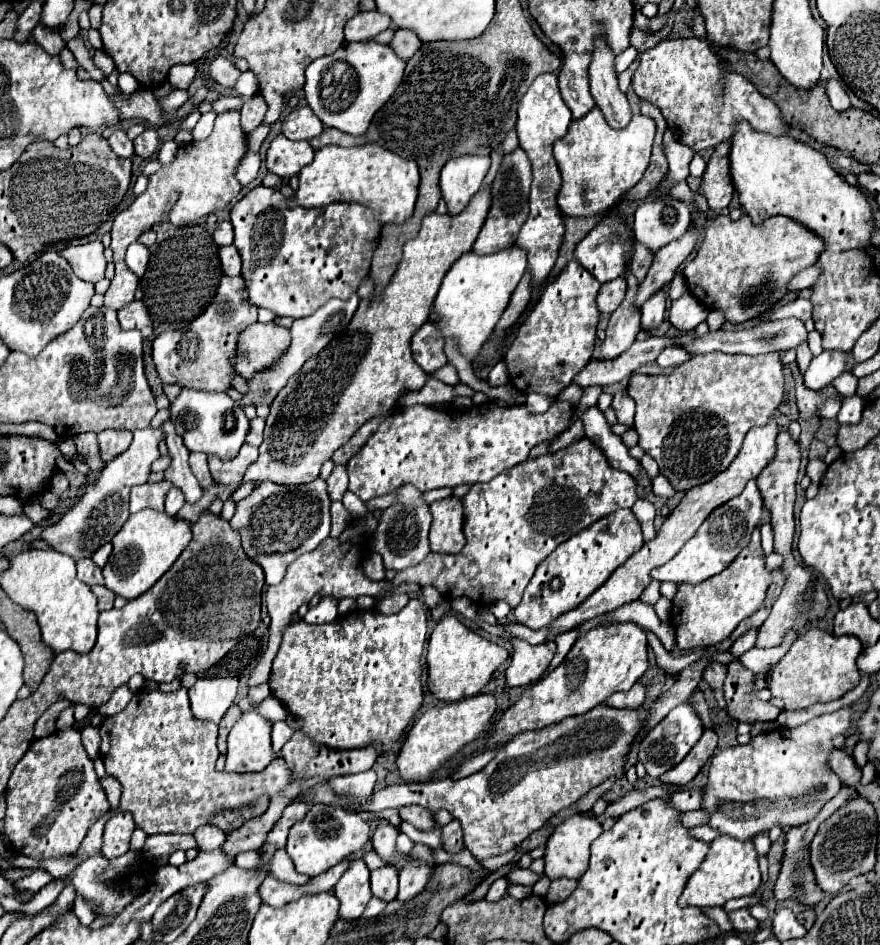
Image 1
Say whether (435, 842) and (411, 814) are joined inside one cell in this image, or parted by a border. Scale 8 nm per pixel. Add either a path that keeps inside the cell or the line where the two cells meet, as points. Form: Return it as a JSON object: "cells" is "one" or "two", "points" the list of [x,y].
{"cells":"two","points":[[403,821],[410,822],[418,831],[431,831],[440,829]]}

